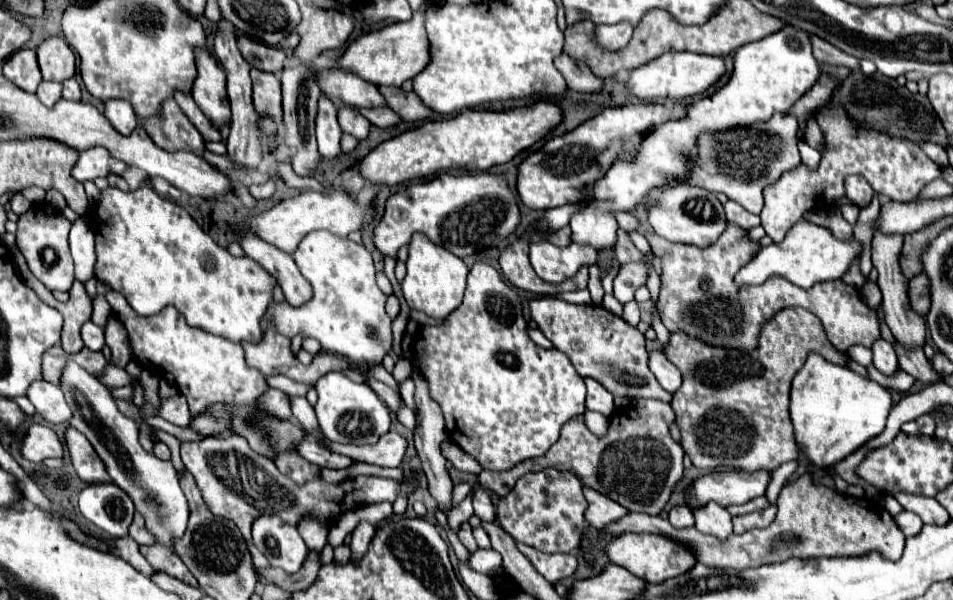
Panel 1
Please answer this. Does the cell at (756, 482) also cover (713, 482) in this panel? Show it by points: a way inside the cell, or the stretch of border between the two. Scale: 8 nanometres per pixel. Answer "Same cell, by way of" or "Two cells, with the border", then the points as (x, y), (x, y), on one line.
Same cell, by way of (734, 490)

